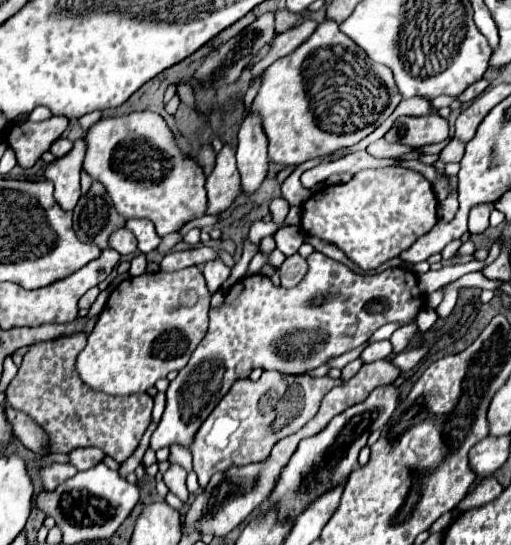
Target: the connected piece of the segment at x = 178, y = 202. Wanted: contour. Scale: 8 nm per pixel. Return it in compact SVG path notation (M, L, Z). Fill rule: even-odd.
M132 112L98 120L86 130L84 170L104 184L118 214L128 218L148 218L162 238L182 224L204 216L206 176L202 168L180 156L174 134L156 112Z

